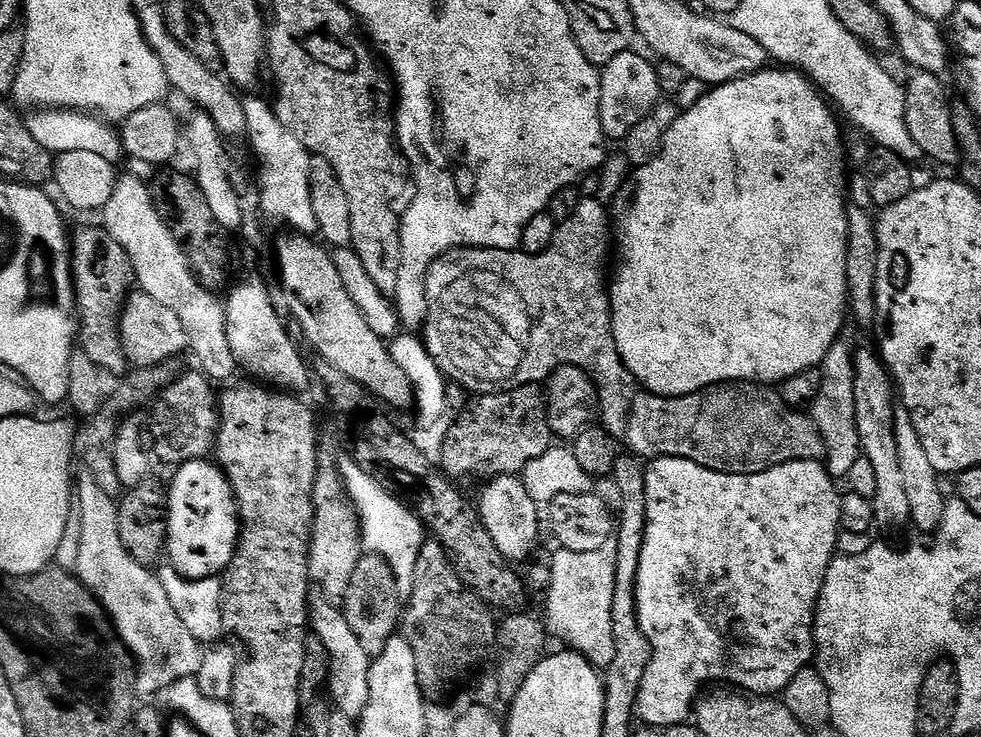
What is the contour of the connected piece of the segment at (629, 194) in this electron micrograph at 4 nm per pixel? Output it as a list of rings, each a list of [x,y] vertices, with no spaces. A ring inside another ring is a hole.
[[[768,66],[762,72],[715,85],[696,106],[684,110],[678,120],[666,128],[660,153],[650,162],[639,165],[611,201],[614,248],[617,253],[620,251],[610,280],[614,342],[641,389],[671,398],[733,382],[776,386],[794,374],[805,372],[810,362],[823,362],[834,342],[840,339],[845,331],[844,316],[846,320],[850,308],[846,282],[848,204],[844,140],[831,107],[825,93],[818,90],[805,73],[788,66]]]

